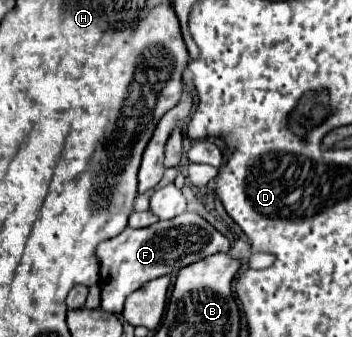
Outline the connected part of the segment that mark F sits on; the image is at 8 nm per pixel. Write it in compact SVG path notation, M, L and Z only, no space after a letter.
M182 213L170 221L158 221L144 229L126 227L120 235L102 241L96 247L96 255L100 261L98 285L102 289L100 305L104 305L104 309L110 313L120 313L126 297L134 293L138 287L142 287L146 281L152 281L162 275L172 275L178 269L214 253L228 253L228 249L230 241L198 213Z

